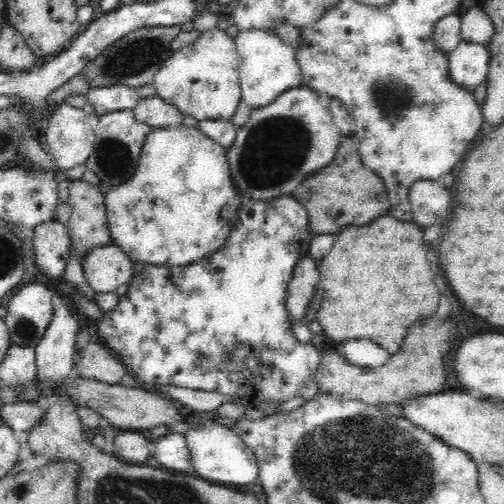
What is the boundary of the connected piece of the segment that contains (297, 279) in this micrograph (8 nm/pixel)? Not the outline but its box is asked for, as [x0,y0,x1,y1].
[285,256,318,323]

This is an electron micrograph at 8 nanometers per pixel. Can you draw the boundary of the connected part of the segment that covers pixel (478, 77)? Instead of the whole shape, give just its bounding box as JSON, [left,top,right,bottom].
[447,39,491,92]

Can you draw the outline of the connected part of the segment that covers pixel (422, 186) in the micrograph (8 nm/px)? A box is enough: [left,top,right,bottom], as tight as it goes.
[409,180,452,226]

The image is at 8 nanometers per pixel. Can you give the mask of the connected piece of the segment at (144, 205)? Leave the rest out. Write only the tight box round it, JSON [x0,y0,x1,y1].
[104,124,245,267]

